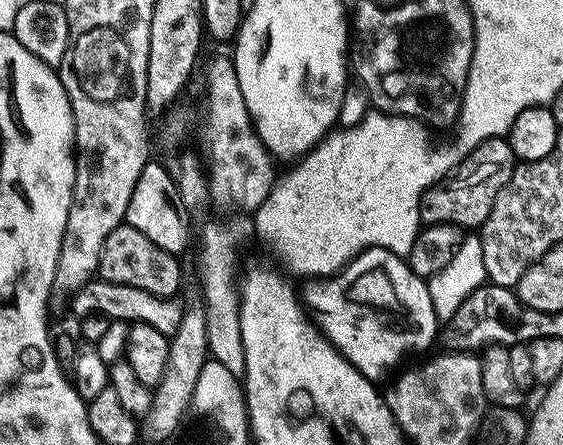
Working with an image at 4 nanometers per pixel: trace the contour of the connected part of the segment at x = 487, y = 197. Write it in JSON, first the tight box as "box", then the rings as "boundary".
{"box":[419,136,515,230],"boundary":[[[493,136],[489,140],[485,140],[471,151],[464,153],[460,158],[462,160],[458,164],[456,161],[440,180],[436,180],[422,194],[419,202],[422,225],[455,224],[465,230],[480,229],[481,225],[485,223],[485,219],[491,214],[491,206],[495,202],[499,190],[503,190],[503,186],[511,178],[515,167],[515,157],[508,139],[499,136]]]}

